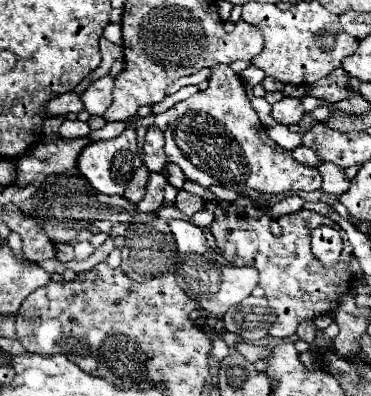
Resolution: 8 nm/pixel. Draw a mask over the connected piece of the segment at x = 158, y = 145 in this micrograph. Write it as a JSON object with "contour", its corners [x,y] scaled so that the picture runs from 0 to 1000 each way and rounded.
{"contour":[[[404,318],[388,359],[388,419],[399,434],[437,434],[442,429],[442,338],[431,323]]]}

